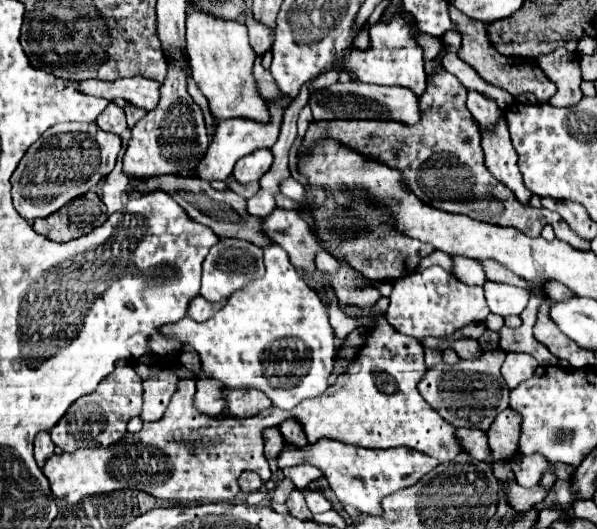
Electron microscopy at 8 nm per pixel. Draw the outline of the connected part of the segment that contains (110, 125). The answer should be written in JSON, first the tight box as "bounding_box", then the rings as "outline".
{"bounding_box":[96,103,126,135],"outline":[[[110,103],[110,105],[104,109],[104,113],[98,117],[96,125],[98,125],[102,131],[110,131],[110,133],[120,135],[120,133],[126,129],[124,111],[122,111],[116,103]]]}

